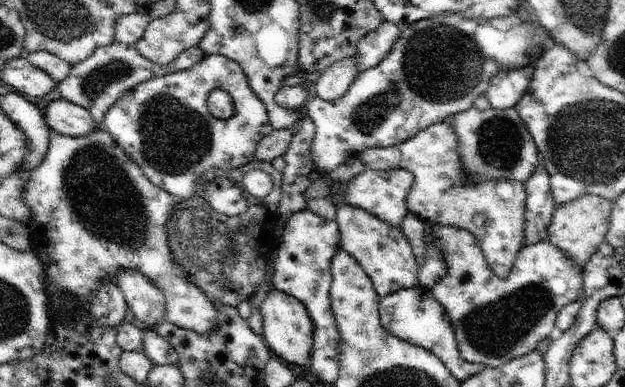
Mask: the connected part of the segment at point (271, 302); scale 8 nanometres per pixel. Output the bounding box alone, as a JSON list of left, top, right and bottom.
[260,288,314,368]

